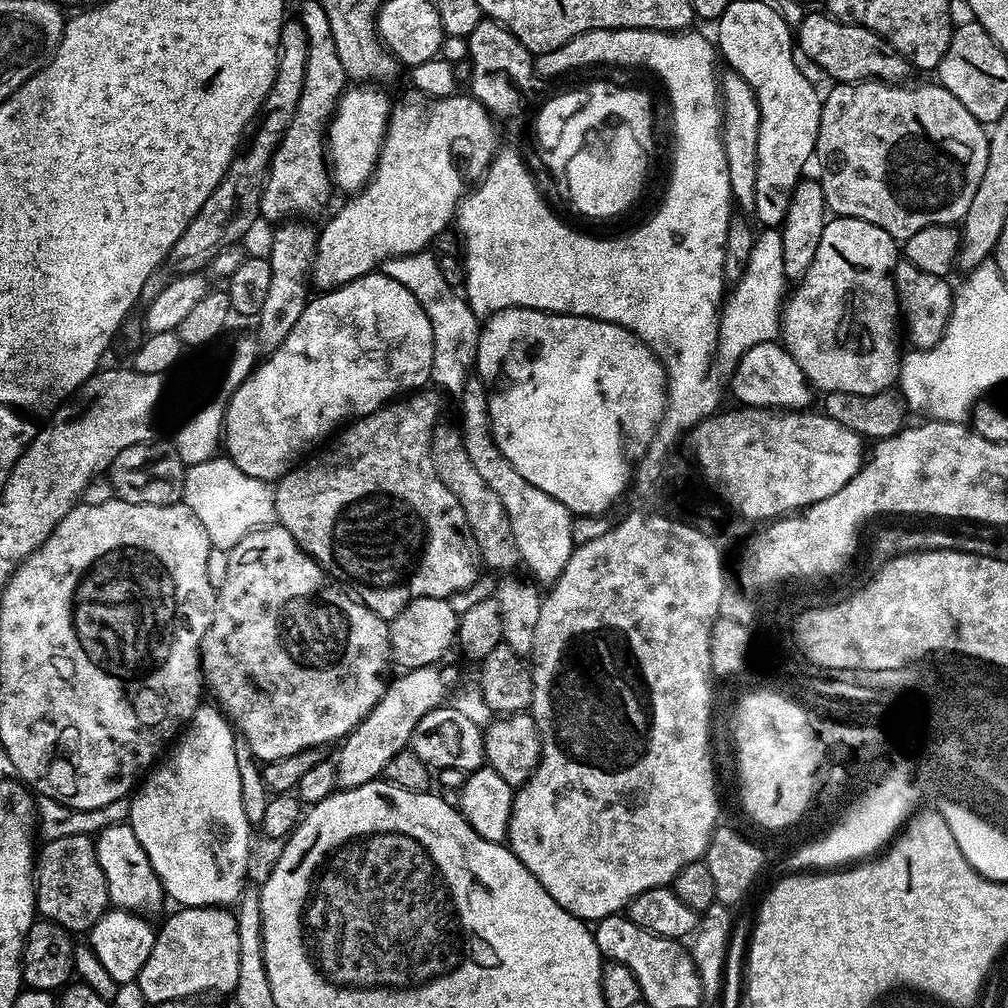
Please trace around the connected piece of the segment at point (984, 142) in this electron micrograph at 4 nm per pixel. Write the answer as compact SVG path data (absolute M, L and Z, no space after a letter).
M859 80L856 84L837 83L829 90L828 96L823 97L820 105L820 125L818 126L818 142L816 143L815 163L820 163L820 173L818 179L822 186L822 194L824 200L828 204L829 213L836 216L849 216L850 218L862 218L862 222L870 222L874 226L882 226L882 230L886 230L886 234L890 234L898 242L906 241L910 238L910 234L918 234L918 230L926 230L926 226L934 226L935 224L951 224L963 221L966 210L970 210L970 202L974 202L974 194L978 190L978 182L982 182L982 174L986 170L986 158L988 157L988 132L985 125L974 118L974 114L970 114L970 110L966 110L966 106L962 106L962 102L958 102L958 98L954 98L954 94L950 94L950 90L946 90L939 82L932 84L912 84L913 82L901 82L899 84L883 84L880 80Z

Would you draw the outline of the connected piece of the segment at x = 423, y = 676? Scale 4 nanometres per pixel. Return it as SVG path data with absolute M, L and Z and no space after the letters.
M444 667L413 668L389 683L380 701L372 707L366 718L362 718L359 727L344 737L339 745L340 753L334 756L336 782L341 789L362 786L383 777L386 762L409 747L414 726L423 716L430 714L430 710L441 707L447 701L444 699L448 691L456 684L455 670Z

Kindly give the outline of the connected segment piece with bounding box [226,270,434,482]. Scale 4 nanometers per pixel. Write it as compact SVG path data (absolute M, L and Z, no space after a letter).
M377 270L369 272L367 276L358 278L354 282L343 284L340 288L330 288L316 295L309 299L308 305L302 310L302 318L298 318L298 322L294 322L294 330L290 330L290 334L286 334L286 342L282 342L282 346L278 350L267 353L266 358L257 363L252 373L242 382L242 386L238 386L236 391L231 393L226 404L227 455L244 472L258 477L260 480L279 481L281 476L285 476L297 467L305 459L303 456L307 452L314 451L332 431L335 433L337 430L343 429L349 422L355 422L362 416L374 414L384 405L393 403L397 398L423 389L432 378L434 334L430 326L430 318L426 318L418 298L414 298L414 294L410 294L410 290L406 290L406 286L402 286L402 282L394 282L394 278L384 276Z

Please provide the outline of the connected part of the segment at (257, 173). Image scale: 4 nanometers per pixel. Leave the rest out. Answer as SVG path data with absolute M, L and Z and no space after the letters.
M285 19L280 31L280 57L276 63L274 82L270 86L258 114L252 119L248 131L244 133L240 145L236 147L232 164L226 170L226 174L222 174L222 182L218 182L218 186L214 186L210 198L206 198L206 202L202 202L202 210L198 210L198 214L188 223L188 228L182 230L182 238L178 238L178 242L174 242L174 246L168 252L166 264L167 267L173 268L173 273L196 274L204 270L200 268L207 269L217 254L226 251L232 245L239 245L240 239L255 226L256 220L261 219L260 203L264 193L264 183L268 181L268 167L272 161L272 156L278 150L278 146L290 126L290 122L294 122L294 114L298 110L298 102L302 98L302 86L306 82L307 61L308 39L306 38L306 30L300 25L299 19Z

